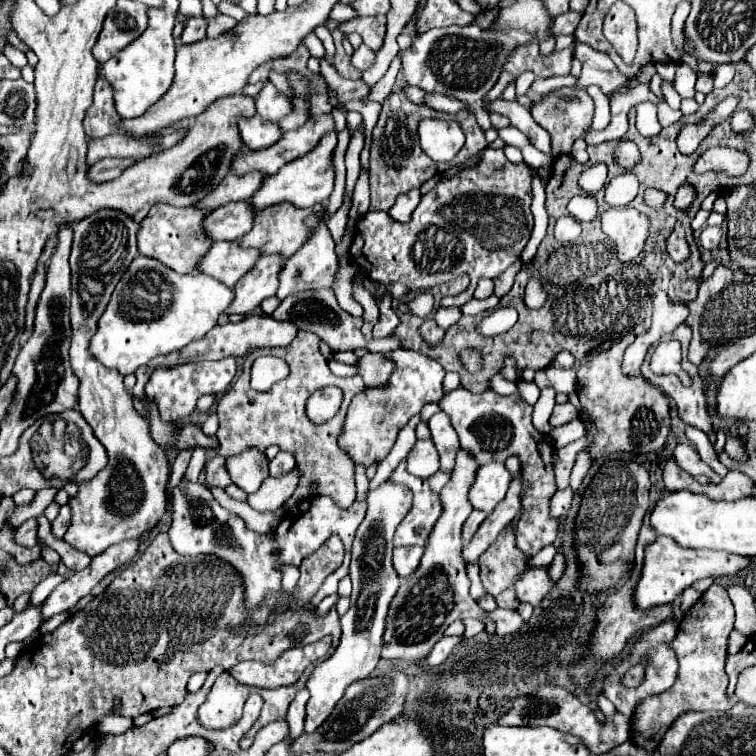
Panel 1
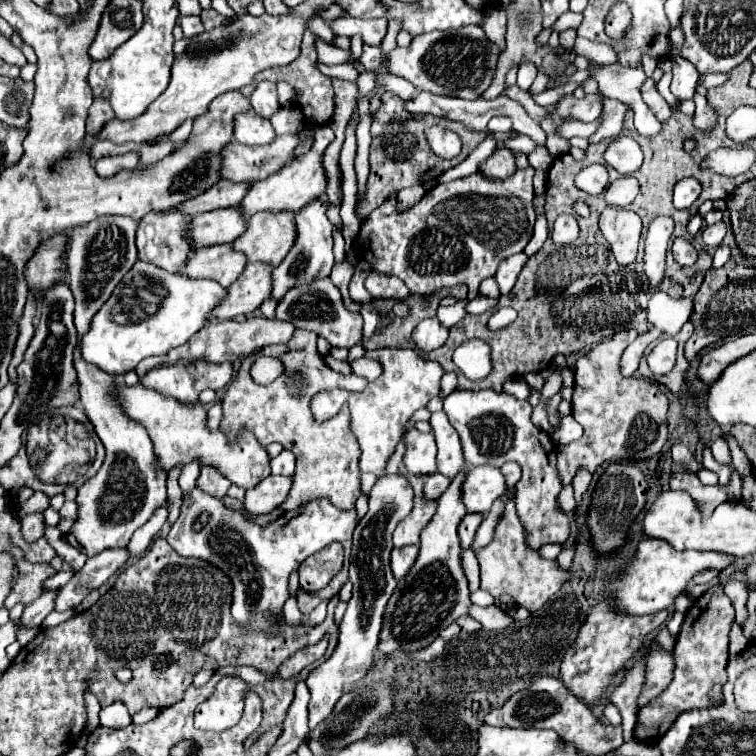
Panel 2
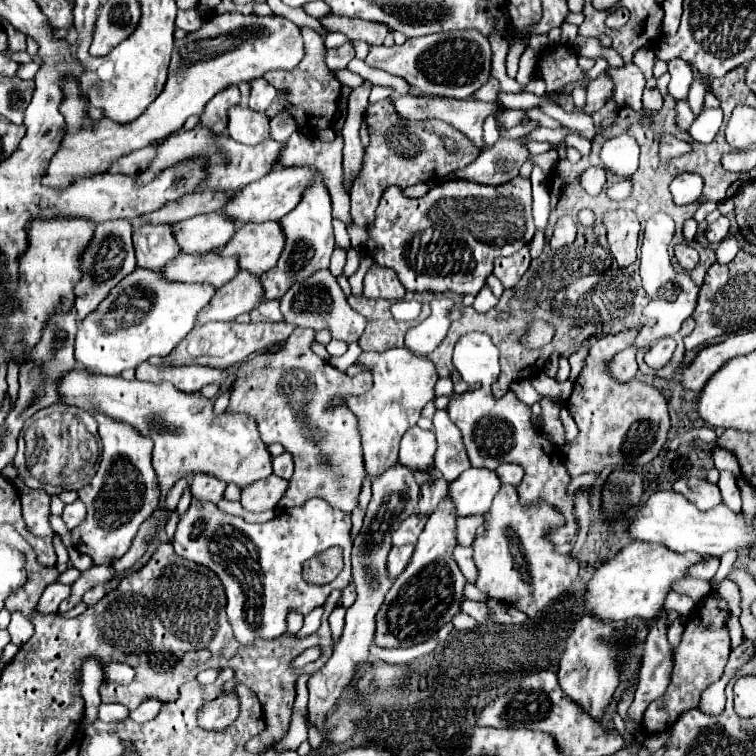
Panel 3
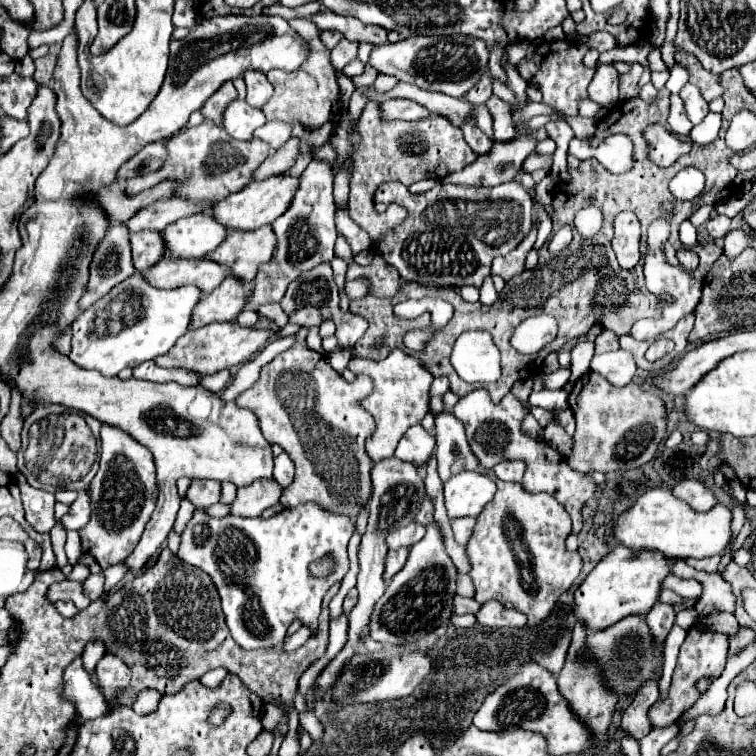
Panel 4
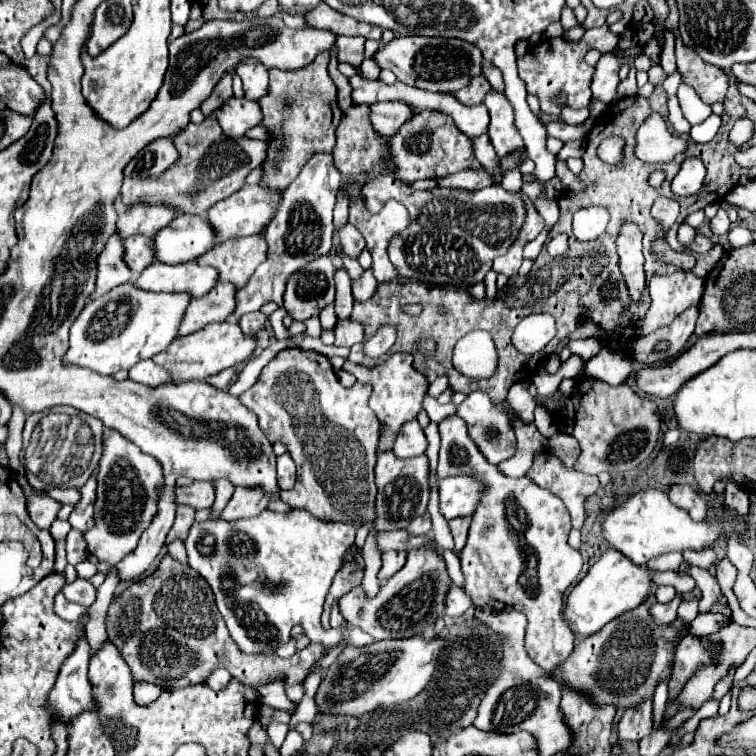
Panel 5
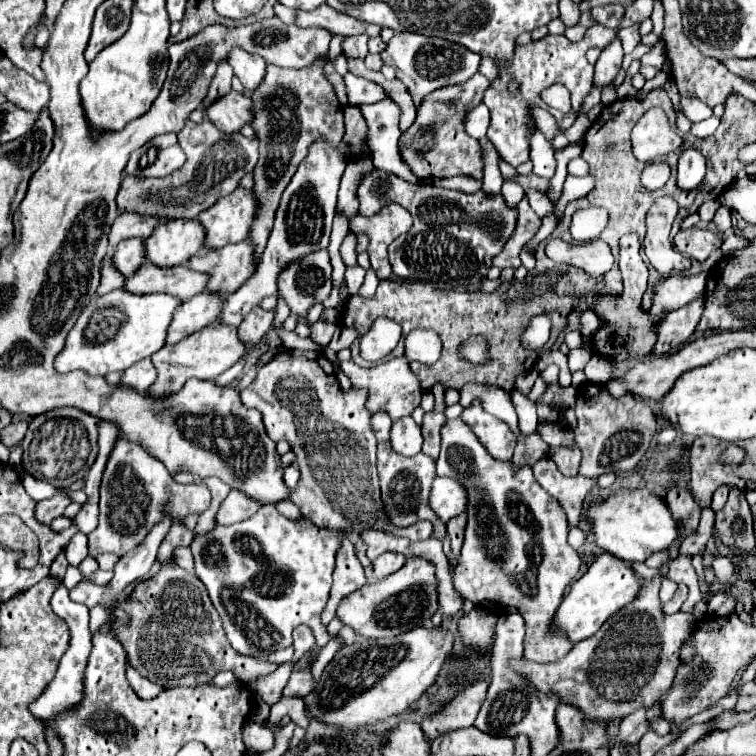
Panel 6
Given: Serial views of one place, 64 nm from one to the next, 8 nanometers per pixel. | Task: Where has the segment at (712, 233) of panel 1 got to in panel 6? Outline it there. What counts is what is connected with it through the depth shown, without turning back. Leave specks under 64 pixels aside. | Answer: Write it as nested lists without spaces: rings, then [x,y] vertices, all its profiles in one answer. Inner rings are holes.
[[[720,206],[720,208],[716,210],[716,216],[714,216],[712,222],[714,222],[714,228],[716,228],[720,234],[728,232],[728,230],[732,228],[732,224],[730,224],[730,208]]]

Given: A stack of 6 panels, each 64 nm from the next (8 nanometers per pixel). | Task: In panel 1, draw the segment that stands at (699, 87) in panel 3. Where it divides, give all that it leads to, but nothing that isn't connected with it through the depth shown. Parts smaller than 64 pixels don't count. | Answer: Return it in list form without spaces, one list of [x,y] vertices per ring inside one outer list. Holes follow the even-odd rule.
[[[722,64],[718,66],[712,75],[714,88],[724,88],[728,83],[731,82],[735,75],[736,64]]]

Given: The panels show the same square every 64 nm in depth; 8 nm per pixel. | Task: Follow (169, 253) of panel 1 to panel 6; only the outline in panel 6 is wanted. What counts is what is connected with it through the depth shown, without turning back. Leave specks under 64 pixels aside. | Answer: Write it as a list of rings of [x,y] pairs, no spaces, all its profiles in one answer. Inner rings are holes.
[[[142,238],[122,240],[114,250],[114,264],[122,274],[132,276],[146,262],[146,248]]]

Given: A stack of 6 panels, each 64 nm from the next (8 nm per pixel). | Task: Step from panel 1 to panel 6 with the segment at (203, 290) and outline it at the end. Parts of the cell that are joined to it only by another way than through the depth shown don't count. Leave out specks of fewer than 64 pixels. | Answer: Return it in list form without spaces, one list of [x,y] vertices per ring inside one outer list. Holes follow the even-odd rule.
[[[118,288],[96,298],[84,308],[70,330],[66,350],[56,358],[56,370],[86,370],[92,376],[106,376],[108,372],[130,368],[166,344],[170,322],[180,304],[182,300],[170,294],[130,294],[126,288]]]

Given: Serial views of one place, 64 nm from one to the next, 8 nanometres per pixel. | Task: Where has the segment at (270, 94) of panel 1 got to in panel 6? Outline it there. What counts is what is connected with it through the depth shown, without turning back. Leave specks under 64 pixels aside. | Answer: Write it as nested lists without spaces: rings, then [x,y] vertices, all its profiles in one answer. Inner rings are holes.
[[[232,50],[228,64],[234,68],[234,74],[244,84],[246,94],[252,96],[258,90],[258,86],[262,84],[264,74],[266,74],[266,64],[262,62],[262,58],[248,54],[244,50]]]

